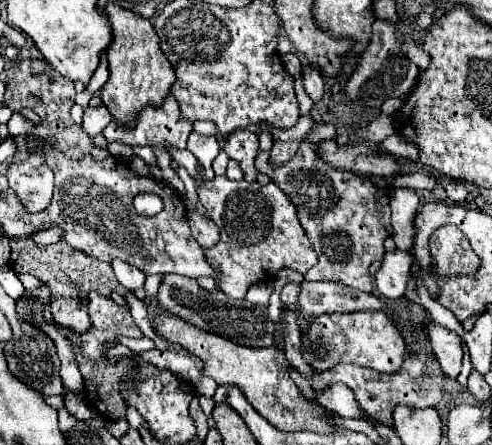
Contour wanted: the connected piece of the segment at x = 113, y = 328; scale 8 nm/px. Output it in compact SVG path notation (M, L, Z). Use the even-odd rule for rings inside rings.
M88 292L88 314L92 318L92 328L82 334L82 354L90 360L100 360L104 344L116 342L116 336L142 338L140 328L134 324L130 310L118 306L114 300L100 296L98 292Z

